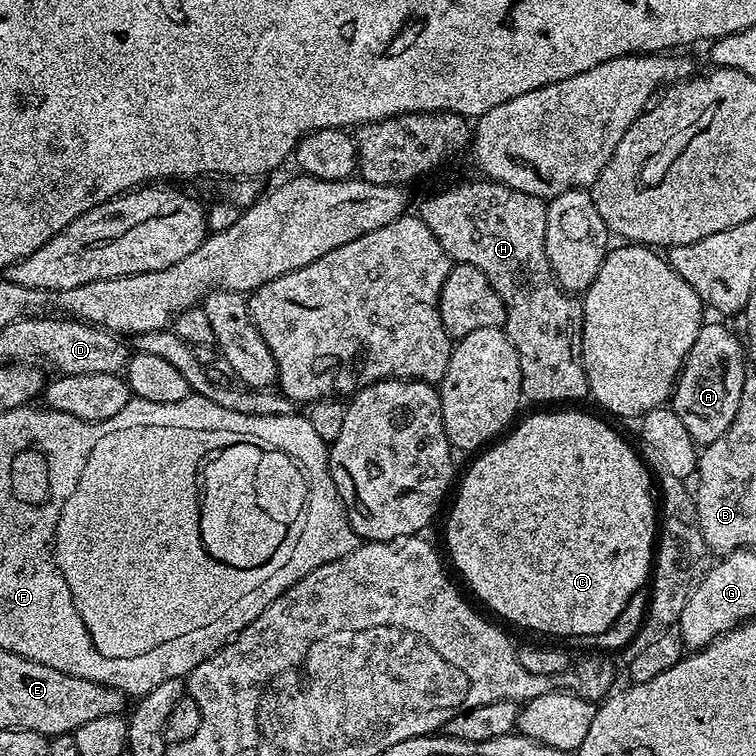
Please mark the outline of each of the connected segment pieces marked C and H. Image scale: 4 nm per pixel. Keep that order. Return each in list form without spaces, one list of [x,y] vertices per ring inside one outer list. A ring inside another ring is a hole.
[[[540,410],[537,416],[528,416],[524,421],[521,419],[503,439],[485,447],[475,457],[477,460],[469,466],[460,489],[459,484],[455,489],[456,501],[453,502],[452,513],[448,516],[447,559],[450,564],[452,559],[451,567],[456,567],[461,578],[468,583],[467,591],[472,591],[485,604],[483,607],[489,613],[497,612],[501,621],[509,620],[520,628],[545,632],[548,636],[587,638],[606,630],[606,626],[610,626],[610,622],[614,622],[614,618],[622,614],[626,602],[630,602],[634,593],[641,591],[649,583],[654,565],[654,549],[658,541],[658,500],[655,495],[652,497],[653,473],[633,445],[632,449],[614,429],[608,428],[606,421],[599,420],[588,412],[560,411],[564,410]]]
[[[479,178],[480,180],[464,180],[461,184],[456,184],[453,188],[448,188],[445,192],[436,192],[429,200],[424,200],[418,209],[418,215],[422,222],[426,222],[426,226],[430,228],[430,234],[434,234],[434,238],[438,238],[438,242],[442,246],[442,250],[446,250],[448,259],[458,264],[469,264],[478,270],[482,270],[482,274],[486,274],[486,278],[494,286],[496,293],[502,298],[504,309],[506,310],[506,318],[504,319],[504,333],[510,338],[510,342],[514,342],[514,350],[518,350],[518,366],[522,366],[522,393],[532,400],[537,400],[540,406],[560,406],[563,400],[580,400],[583,396],[589,395],[588,379],[586,378],[586,370],[584,369],[584,355],[582,354],[582,334],[584,333],[584,306],[579,295],[564,291],[560,287],[560,283],[554,278],[552,267],[548,265],[546,258],[546,210],[547,203],[541,197],[534,194],[522,194],[522,190],[514,190],[505,184],[499,184],[496,180],[487,178]]]

